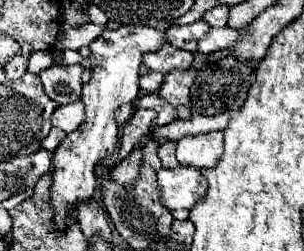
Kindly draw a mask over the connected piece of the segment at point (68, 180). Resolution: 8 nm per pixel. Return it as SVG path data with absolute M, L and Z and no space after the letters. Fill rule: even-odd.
M127 25L117 29L103 29L103 33L89 45L91 49L91 79L83 83L81 101L85 105L85 121L61 141L53 155L51 173L51 209L53 229L63 233L77 211L79 203L87 203L95 189L95 165L103 157L111 157L117 145L115 111L123 103L133 103L139 93L139 65L143 53L155 51L165 43L165 31L141 25Z

